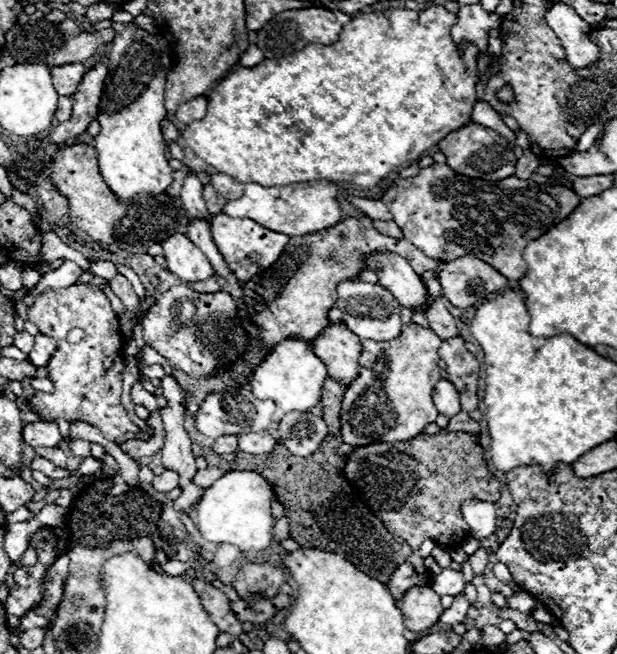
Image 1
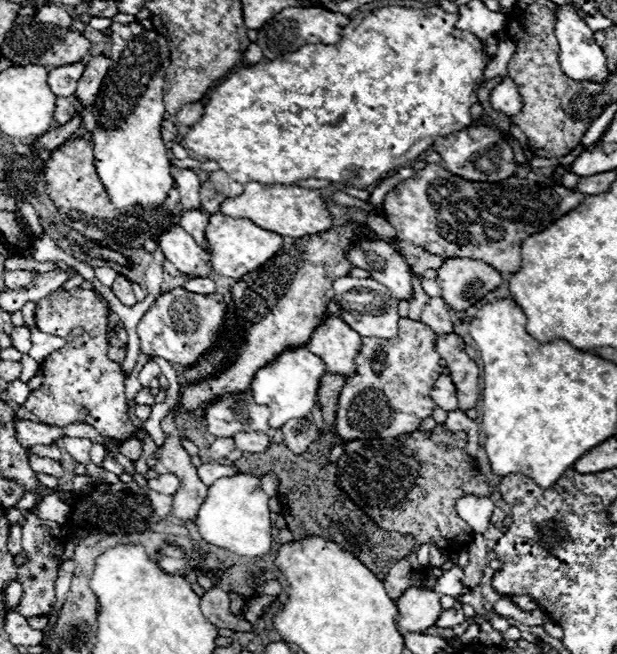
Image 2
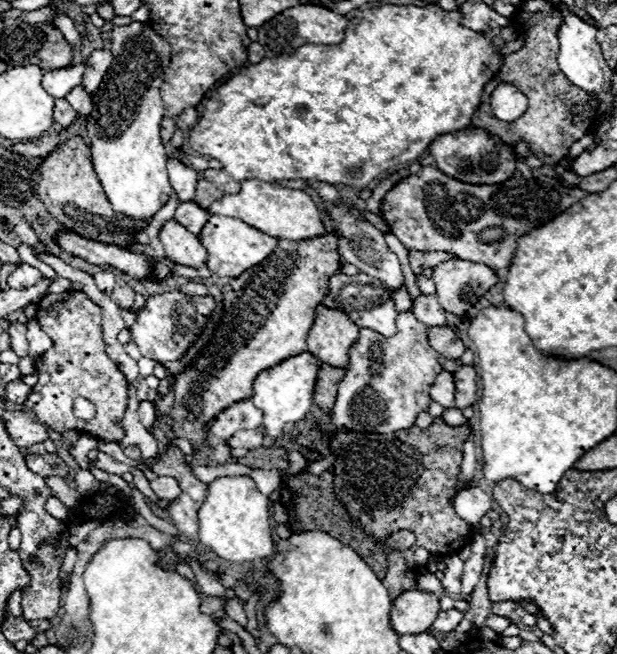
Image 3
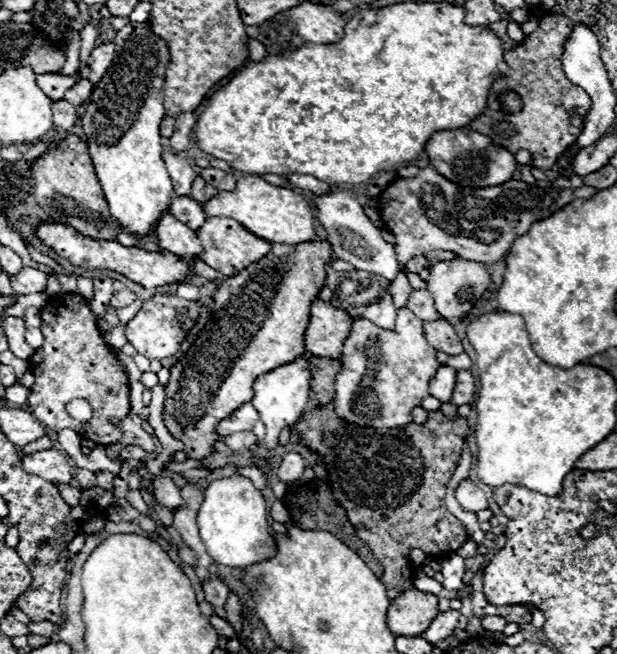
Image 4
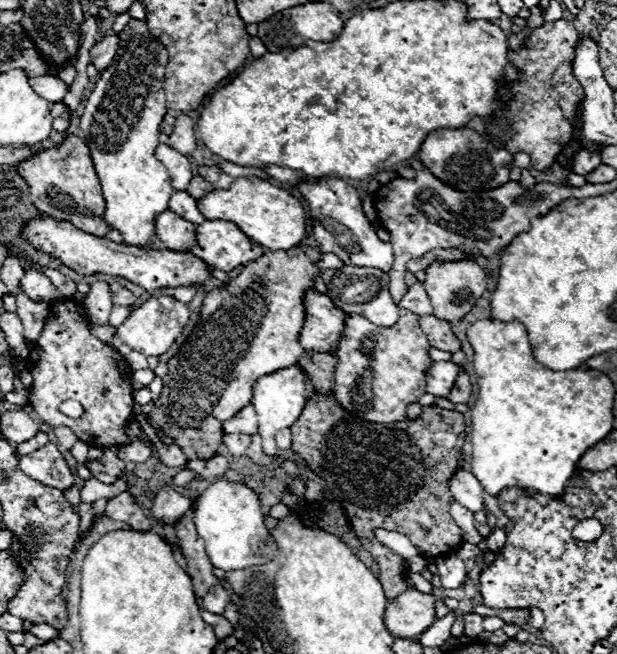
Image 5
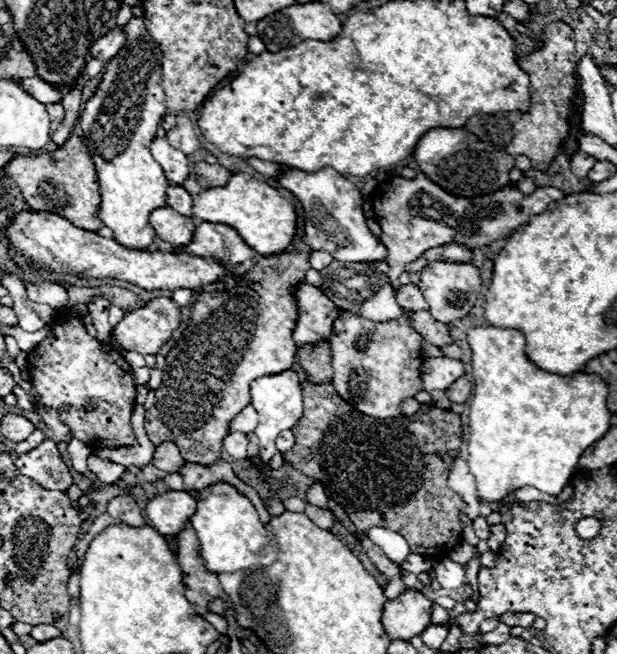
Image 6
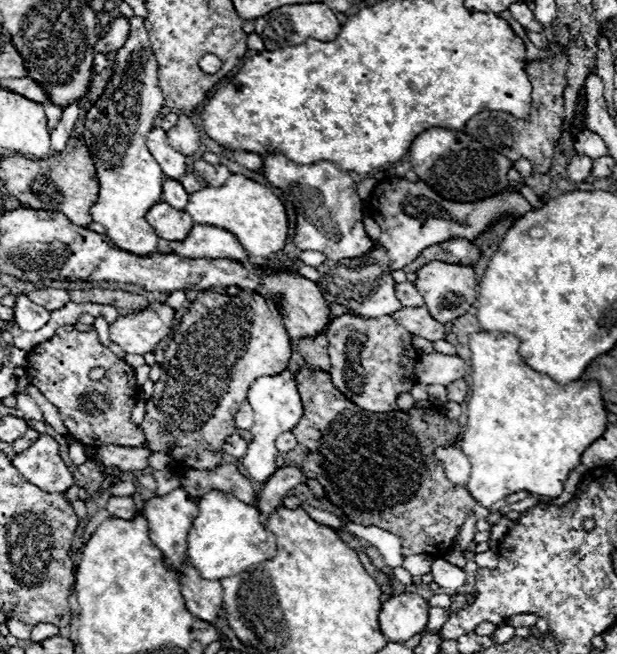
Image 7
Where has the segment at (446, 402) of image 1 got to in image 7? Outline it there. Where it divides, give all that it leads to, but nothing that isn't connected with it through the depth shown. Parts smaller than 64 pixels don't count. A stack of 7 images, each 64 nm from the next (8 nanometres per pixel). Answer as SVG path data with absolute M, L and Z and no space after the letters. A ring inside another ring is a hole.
M440 352L420 354L416 362L416 378L422 384L442 384L448 386L454 380L464 378L466 362L460 356L446 356Z

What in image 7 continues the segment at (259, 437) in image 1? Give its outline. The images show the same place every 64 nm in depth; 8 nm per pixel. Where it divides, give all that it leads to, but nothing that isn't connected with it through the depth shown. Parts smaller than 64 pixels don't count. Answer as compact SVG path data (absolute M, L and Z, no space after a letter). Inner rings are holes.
M232 434L228 436L228 440L224 442L224 452L234 456L236 460L244 458L246 456L246 450L248 450L248 442L240 436L240 434Z

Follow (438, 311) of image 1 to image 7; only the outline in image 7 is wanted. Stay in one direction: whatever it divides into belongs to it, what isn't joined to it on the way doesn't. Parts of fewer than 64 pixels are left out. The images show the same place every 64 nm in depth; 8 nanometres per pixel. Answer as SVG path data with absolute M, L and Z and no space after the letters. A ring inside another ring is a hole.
M404 282L404 284L396 284L396 298L400 300L402 306L424 306L424 298L420 296L420 292L416 290L414 282Z

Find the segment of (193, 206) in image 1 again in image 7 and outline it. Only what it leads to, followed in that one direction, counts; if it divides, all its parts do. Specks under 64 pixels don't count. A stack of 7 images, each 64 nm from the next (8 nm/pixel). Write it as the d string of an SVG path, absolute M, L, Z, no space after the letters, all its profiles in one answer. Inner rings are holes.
M154 128L152 134L148 134L148 148L154 156L154 160L160 164L164 176L172 180L180 180L186 174L186 156L176 152L168 140L166 132L162 128Z

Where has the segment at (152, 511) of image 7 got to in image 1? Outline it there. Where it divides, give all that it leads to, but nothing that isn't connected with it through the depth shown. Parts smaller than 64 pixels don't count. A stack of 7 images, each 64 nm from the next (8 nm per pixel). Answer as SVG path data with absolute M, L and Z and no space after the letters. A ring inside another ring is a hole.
M166 470L164 474L160 474L160 476L154 478L154 488L158 492L170 492L170 490L174 490L178 486L178 480L180 480L180 476L176 472Z

